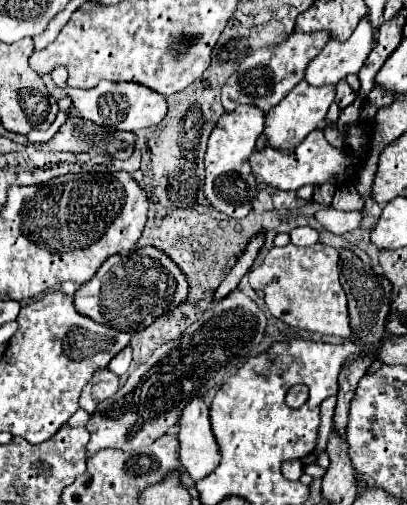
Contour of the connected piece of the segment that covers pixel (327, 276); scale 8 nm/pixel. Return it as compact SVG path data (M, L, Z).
M287 244L285 248L271 248L265 260L249 272L249 284L253 290L265 292L265 304L275 318L281 318L289 326L305 328L311 332L351 338L347 296L339 282L339 252L327 244L313 244L297 248Z

